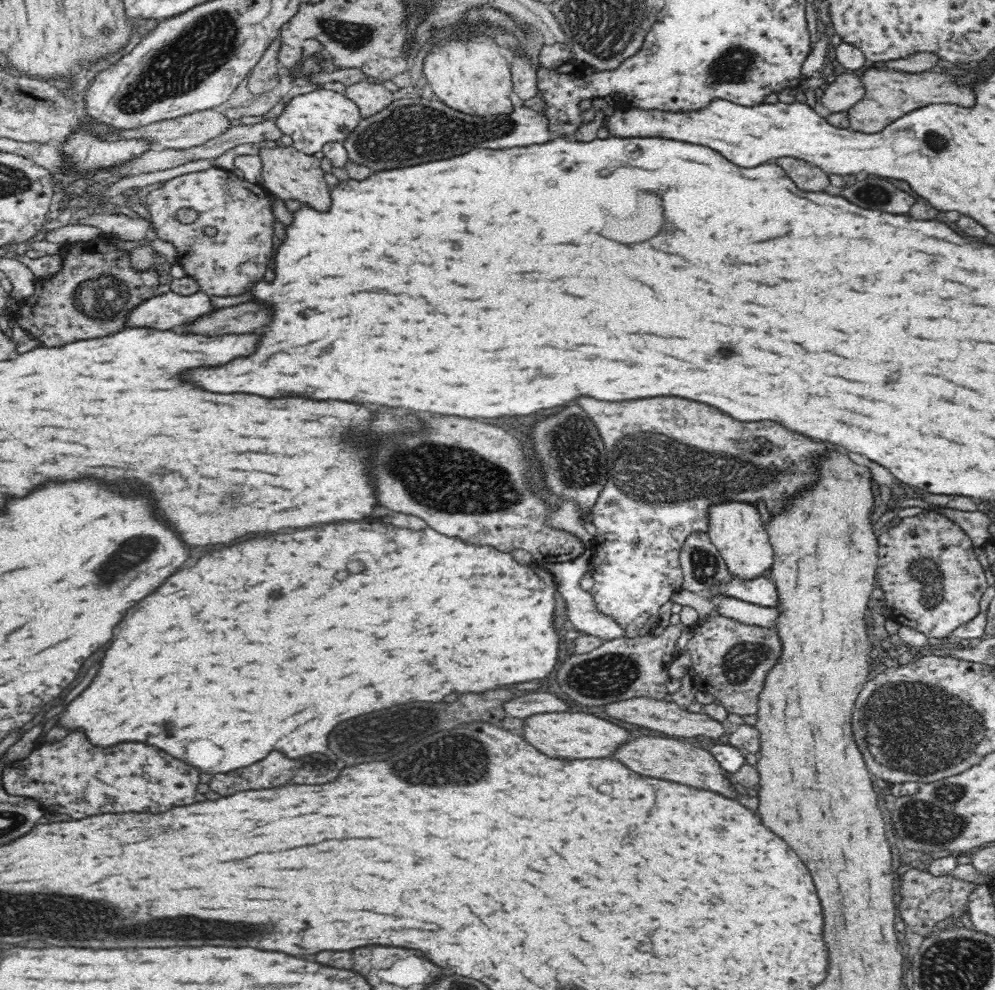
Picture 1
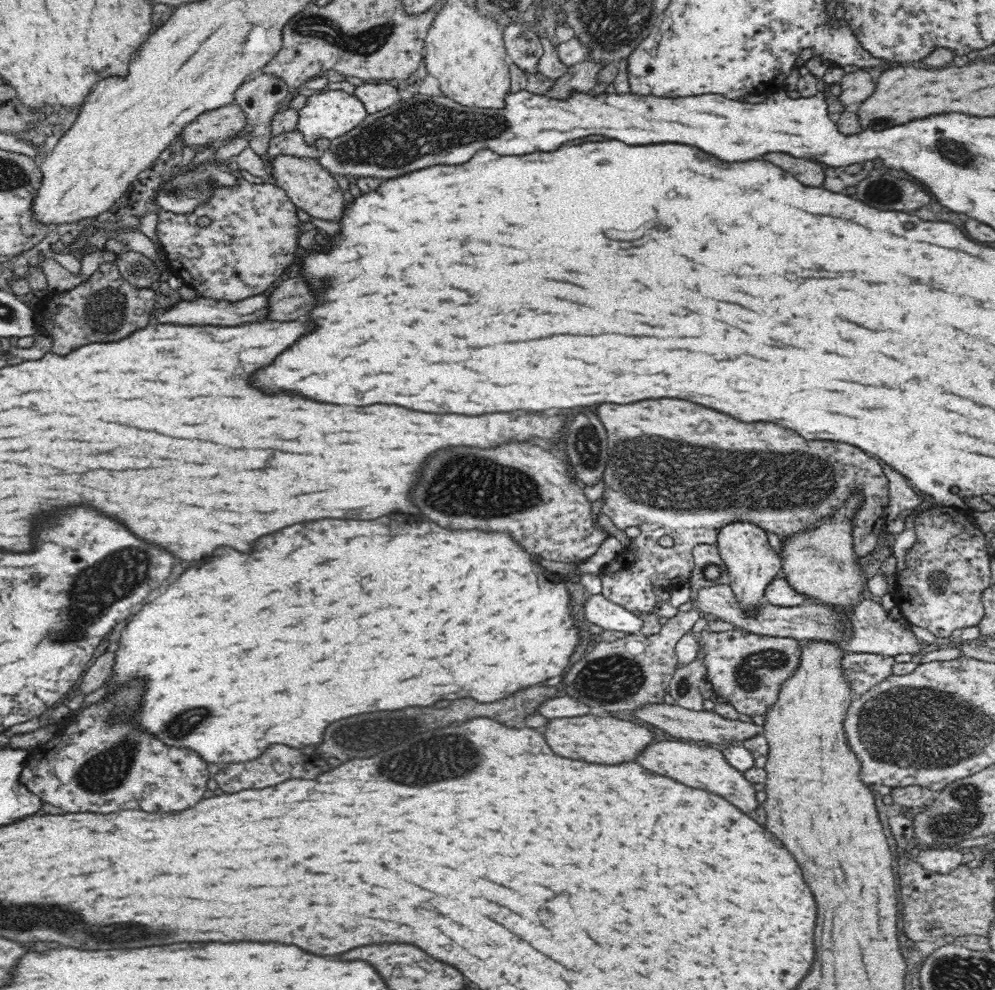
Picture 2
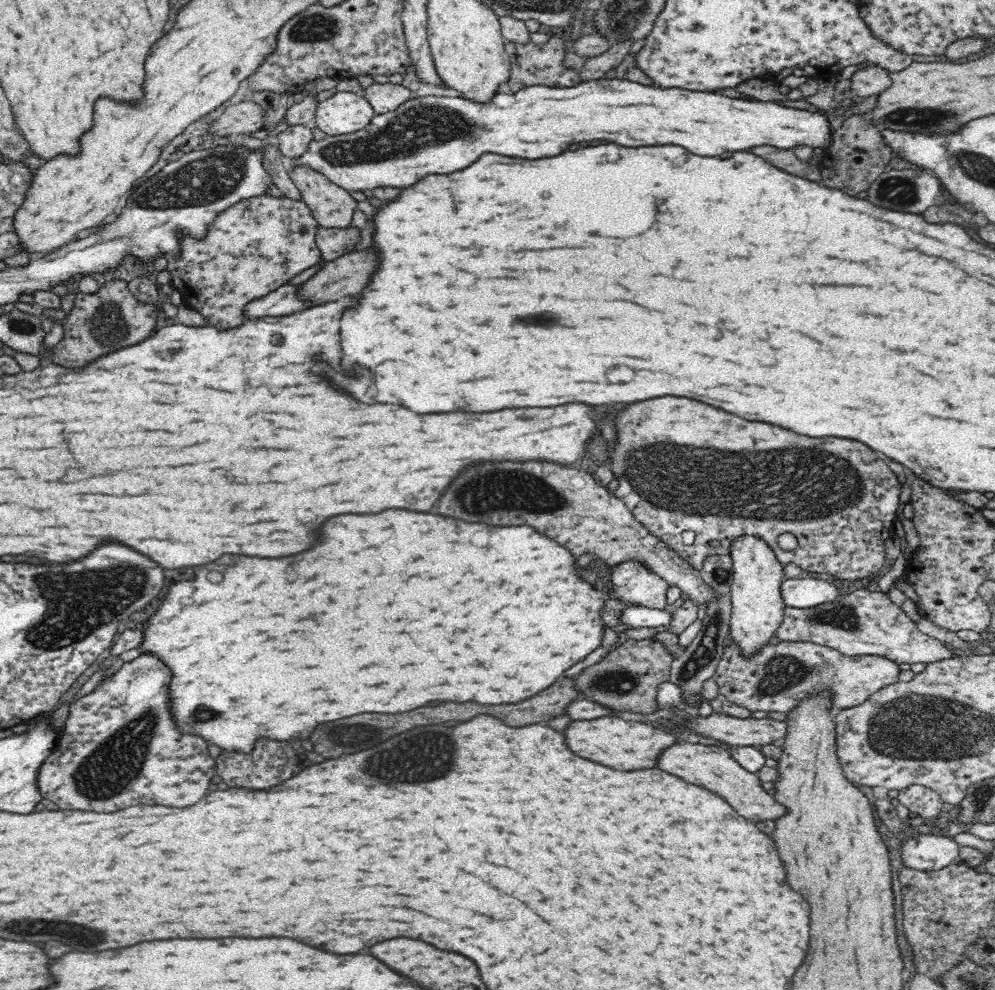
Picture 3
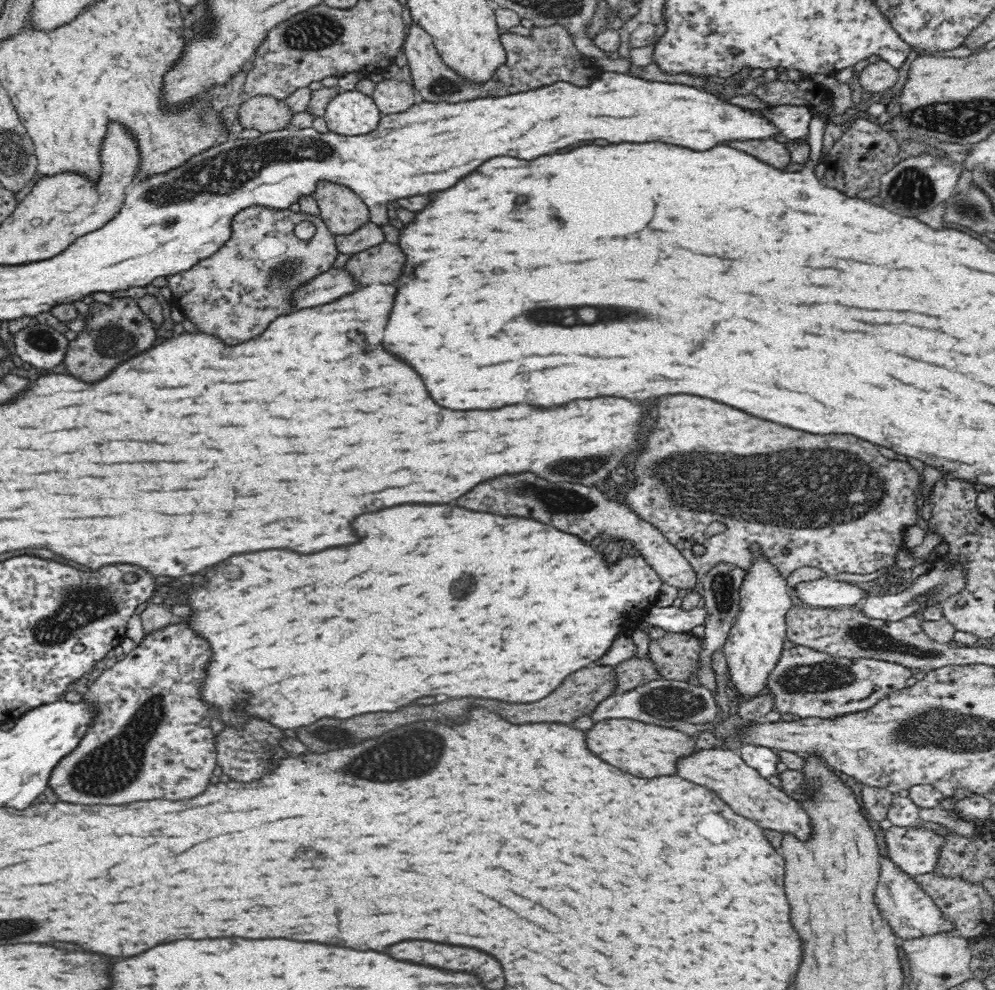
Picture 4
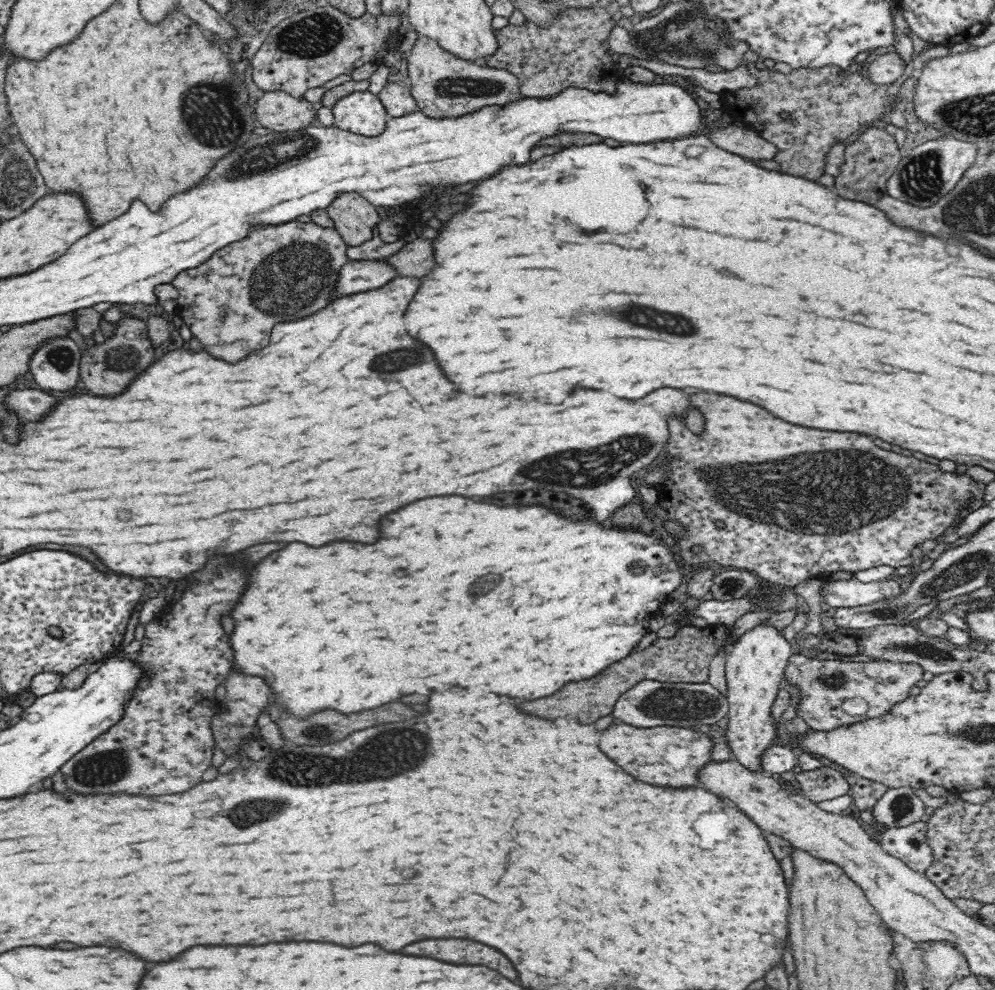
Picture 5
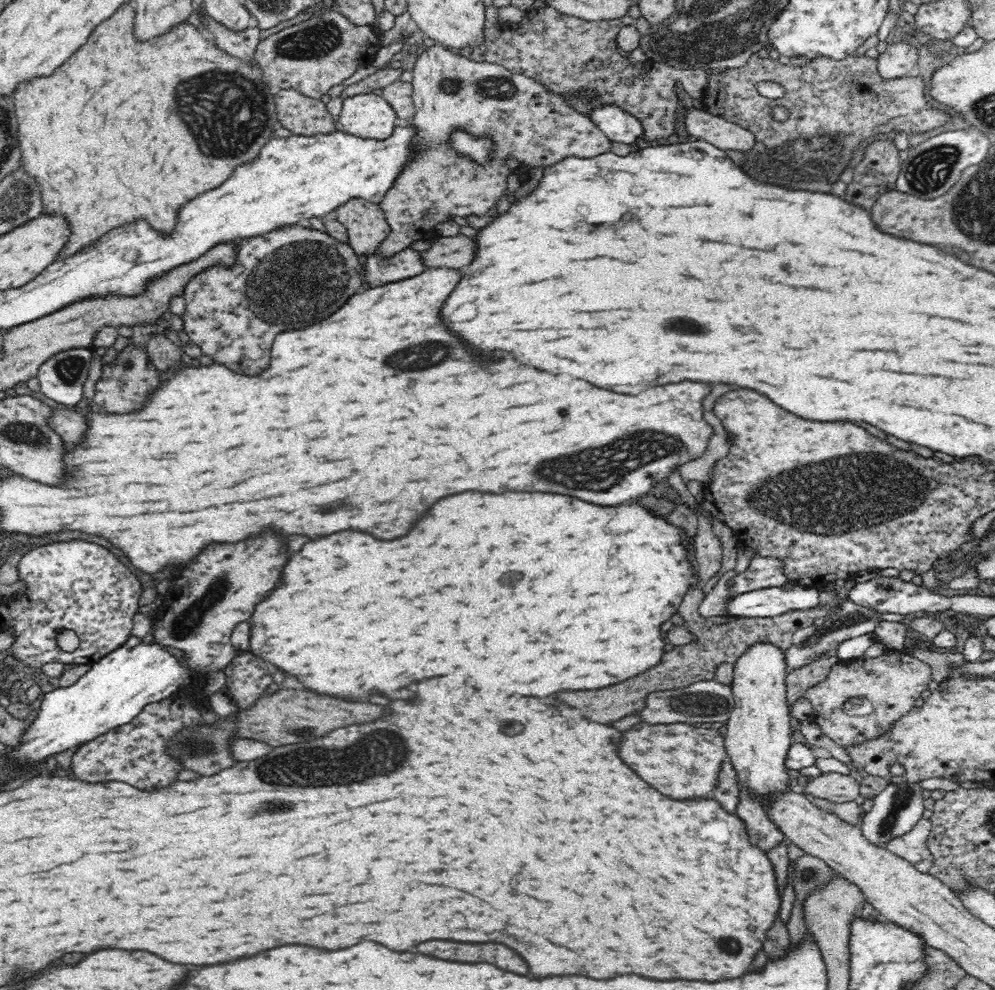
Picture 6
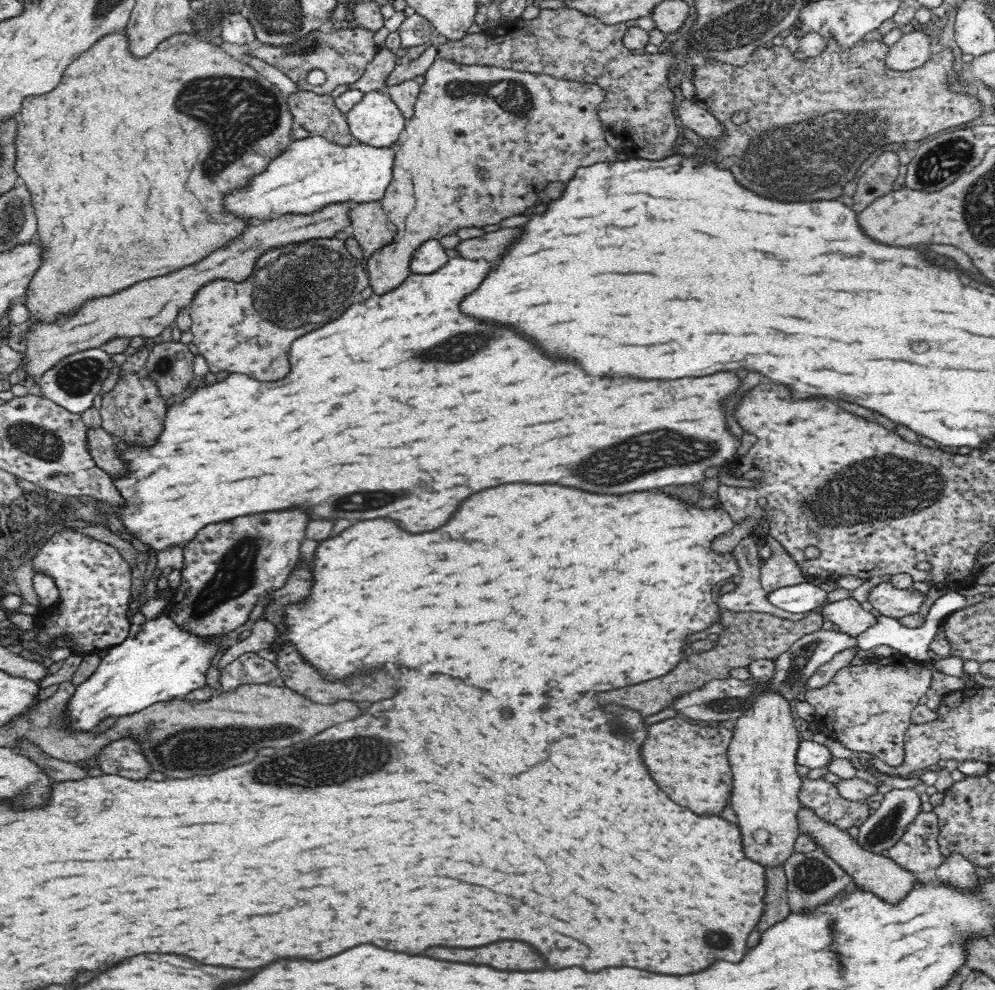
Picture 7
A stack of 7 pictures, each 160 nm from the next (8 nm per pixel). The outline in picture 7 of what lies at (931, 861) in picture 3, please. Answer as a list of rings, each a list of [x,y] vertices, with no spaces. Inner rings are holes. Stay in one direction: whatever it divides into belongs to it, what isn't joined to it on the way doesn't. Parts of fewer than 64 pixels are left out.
[[[935,811],[921,812],[902,838],[888,848],[888,857],[910,872],[937,869],[945,860],[938,848],[939,822]]]

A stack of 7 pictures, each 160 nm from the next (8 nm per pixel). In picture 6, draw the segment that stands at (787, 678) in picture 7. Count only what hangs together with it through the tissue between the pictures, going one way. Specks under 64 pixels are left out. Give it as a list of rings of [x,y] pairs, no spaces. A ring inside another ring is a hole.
[[[848,599],[842,600],[842,603],[833,609],[831,614],[824,617],[824,624],[821,626],[806,626],[794,632],[792,646],[785,650],[785,661],[788,664],[788,672],[808,665],[808,662],[814,660],[814,656],[818,656],[820,652],[835,650],[836,646],[844,640],[876,633],[878,624],[884,622],[884,620],[882,620],[883,614],[884,613],[880,613],[872,608],[853,604],[853,602]]]

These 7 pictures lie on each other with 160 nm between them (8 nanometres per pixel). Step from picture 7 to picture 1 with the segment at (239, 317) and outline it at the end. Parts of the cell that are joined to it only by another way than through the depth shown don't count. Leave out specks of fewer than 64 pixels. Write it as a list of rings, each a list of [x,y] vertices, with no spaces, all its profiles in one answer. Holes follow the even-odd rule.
[[[216,166],[205,171],[182,174],[162,183],[163,186],[146,195],[145,204],[152,215],[157,236],[174,243],[178,253],[177,260],[184,267],[186,276],[196,278],[199,290],[212,296],[238,296],[246,292],[256,280],[264,278],[266,268],[274,258],[274,214],[270,209],[273,194],[270,190],[261,187],[259,183],[252,184],[246,179],[240,180],[234,171]],[[180,208],[194,208],[198,212],[198,218],[191,224],[182,224],[176,217]],[[207,226],[216,228],[215,236],[204,233]]]

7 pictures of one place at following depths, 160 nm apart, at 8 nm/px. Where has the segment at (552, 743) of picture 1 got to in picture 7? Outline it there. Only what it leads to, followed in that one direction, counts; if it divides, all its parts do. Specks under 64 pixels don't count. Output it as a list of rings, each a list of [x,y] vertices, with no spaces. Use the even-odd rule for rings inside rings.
[[[676,715],[652,724],[648,728],[648,738],[642,744],[642,756],[644,764],[648,766],[650,776],[656,780],[662,792],[666,792],[676,804],[690,808],[696,814],[718,814],[722,812],[724,804],[730,800],[733,789],[733,772],[729,765],[727,755],[728,745],[732,741],[732,731],[722,727],[702,727],[697,724],[686,722],[684,717]]]

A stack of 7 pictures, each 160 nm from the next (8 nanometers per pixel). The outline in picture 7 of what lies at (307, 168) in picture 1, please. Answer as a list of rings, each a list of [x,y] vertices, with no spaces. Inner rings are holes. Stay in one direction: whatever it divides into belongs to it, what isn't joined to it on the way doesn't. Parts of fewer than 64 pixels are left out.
[[[379,201],[358,203],[348,210],[350,234],[358,241],[362,249],[362,261],[372,256],[373,252],[388,244],[397,232],[397,227],[388,218]]]

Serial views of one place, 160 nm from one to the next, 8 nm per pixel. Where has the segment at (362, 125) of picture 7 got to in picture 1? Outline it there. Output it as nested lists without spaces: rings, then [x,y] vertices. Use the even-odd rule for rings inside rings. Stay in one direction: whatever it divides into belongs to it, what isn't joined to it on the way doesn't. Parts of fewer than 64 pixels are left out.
[[[321,89],[292,98],[274,121],[278,130],[292,139],[292,146],[296,150],[307,155],[314,155],[326,142],[344,142],[348,135],[358,127],[361,119],[358,105],[346,95]]]

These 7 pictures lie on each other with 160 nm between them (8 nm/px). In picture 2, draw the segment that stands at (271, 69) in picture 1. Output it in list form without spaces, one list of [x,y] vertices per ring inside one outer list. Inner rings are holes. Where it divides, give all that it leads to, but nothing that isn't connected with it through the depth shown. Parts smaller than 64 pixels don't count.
[[[263,69],[248,78],[236,89],[234,104],[246,113],[247,125],[252,128],[252,139],[249,140],[248,146],[254,150],[256,155],[267,154],[268,144],[273,138],[270,133],[270,120],[272,120],[274,114],[282,110],[288,90],[289,86],[281,78],[263,72]]]

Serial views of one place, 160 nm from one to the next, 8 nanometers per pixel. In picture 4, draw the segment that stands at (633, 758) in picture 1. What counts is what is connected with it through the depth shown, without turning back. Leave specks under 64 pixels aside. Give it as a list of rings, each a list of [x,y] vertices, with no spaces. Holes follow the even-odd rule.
[[[726,748],[696,750],[692,756],[678,760],[678,776],[706,786],[726,803],[736,814],[753,820],[763,829],[789,832],[806,841],[810,836],[810,817],[797,800],[786,795],[782,789],[768,783],[756,769],[750,768],[736,751]]]

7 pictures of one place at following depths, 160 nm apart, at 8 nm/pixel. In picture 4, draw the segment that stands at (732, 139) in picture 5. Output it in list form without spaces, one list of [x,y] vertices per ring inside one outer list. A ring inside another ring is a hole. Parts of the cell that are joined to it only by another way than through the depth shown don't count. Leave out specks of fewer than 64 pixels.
[[[774,139],[764,140],[748,140],[748,142],[730,142],[732,148],[748,152],[748,154],[756,154],[758,160],[764,160],[766,164],[772,164],[774,168],[784,170],[788,164],[791,164],[791,156],[785,145],[778,143]]]

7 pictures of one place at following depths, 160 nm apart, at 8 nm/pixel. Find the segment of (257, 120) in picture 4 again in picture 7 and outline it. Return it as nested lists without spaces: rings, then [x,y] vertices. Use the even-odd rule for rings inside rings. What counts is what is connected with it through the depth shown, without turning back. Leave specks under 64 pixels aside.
[[[295,90],[285,94],[294,127],[302,127],[309,135],[317,135],[340,146],[358,144],[348,128],[345,115],[334,105],[330,95]]]

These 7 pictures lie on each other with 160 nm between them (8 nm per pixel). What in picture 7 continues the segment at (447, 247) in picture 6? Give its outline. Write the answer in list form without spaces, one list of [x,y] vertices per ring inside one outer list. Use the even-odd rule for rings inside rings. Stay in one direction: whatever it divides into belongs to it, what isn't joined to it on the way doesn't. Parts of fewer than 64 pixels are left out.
[[[504,228],[504,230],[496,230],[496,232],[488,232],[482,238],[470,238],[470,240],[460,240],[452,250],[464,258],[470,260],[488,260],[488,262],[496,262],[500,258],[500,254],[508,248],[508,244],[520,234],[520,230],[516,228]]]

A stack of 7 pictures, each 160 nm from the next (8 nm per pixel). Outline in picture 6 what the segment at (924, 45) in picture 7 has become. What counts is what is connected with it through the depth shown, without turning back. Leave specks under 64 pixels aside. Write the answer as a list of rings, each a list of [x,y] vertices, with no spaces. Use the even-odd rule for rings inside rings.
[[[905,37],[902,42],[890,45],[877,58],[877,74],[883,79],[897,79],[912,72],[918,60],[916,43]]]

